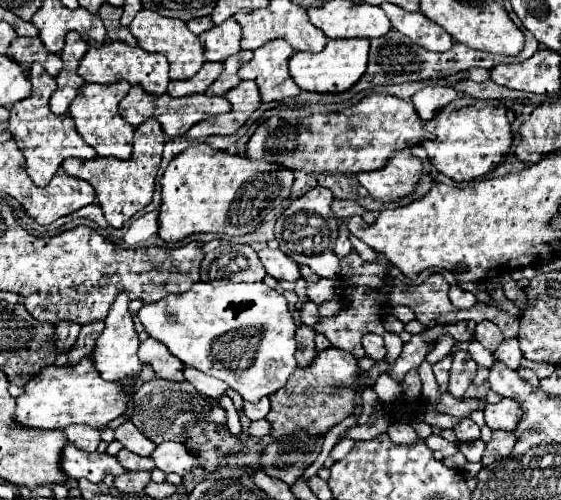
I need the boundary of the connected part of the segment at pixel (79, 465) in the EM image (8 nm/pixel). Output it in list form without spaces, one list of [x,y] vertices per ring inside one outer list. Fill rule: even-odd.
[[[66,444],[62,450],[60,470],[64,470],[68,478],[74,478],[74,480],[88,478],[90,482],[102,482],[106,474],[120,476],[126,472],[114,456],[98,454],[98,452],[90,454],[74,448],[72,444]]]

